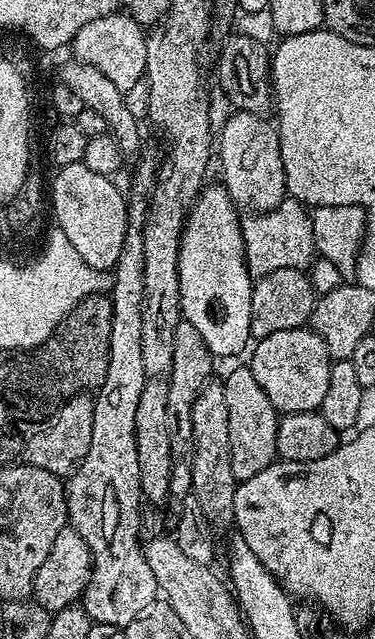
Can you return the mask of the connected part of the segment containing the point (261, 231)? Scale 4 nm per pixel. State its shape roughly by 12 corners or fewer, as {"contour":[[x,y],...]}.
{"contour":[[286,198],[243,224],[256,278],[315,259],[310,209]]}

